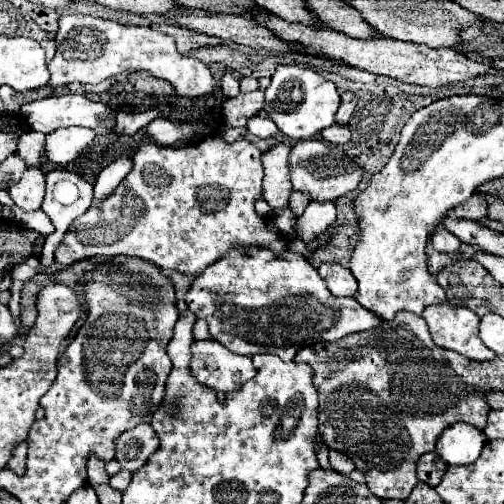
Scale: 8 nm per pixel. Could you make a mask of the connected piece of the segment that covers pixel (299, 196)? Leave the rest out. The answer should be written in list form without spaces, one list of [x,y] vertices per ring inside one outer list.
[[[293,190],[291,192],[291,198],[289,198],[289,208],[299,216],[305,208],[307,208],[307,204],[311,202],[311,198],[309,198],[309,194],[305,194],[305,192],[297,192],[297,190]]]

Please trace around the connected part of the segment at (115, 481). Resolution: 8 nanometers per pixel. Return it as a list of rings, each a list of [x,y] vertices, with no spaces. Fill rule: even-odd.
[[[121,470],[121,472],[117,472],[117,474],[109,480],[109,486],[115,488],[117,492],[125,492],[125,488],[129,486],[129,482],[131,482],[131,472],[129,472],[129,470]]]

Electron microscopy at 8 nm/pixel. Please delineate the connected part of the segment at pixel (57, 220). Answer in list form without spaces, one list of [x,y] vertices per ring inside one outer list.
[[[51,170],[47,172],[47,192],[45,192],[45,198],[43,198],[43,204],[41,204],[41,210],[51,218],[51,222],[55,224],[55,232],[49,234],[45,238],[45,244],[43,244],[43,252],[41,252],[41,266],[43,268],[49,268],[53,266],[55,258],[53,258],[53,252],[57,248],[57,244],[61,242],[65,230],[69,228],[69,224],[85,214],[85,210],[91,206],[91,200],[93,200],[93,184],[83,180],[81,176],[69,172],[69,170]]]

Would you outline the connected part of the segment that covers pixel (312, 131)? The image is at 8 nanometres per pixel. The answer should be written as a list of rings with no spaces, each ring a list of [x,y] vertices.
[[[279,66],[265,90],[265,112],[277,124],[277,128],[295,140],[307,140],[321,130],[335,124],[335,114],[339,108],[339,92],[331,80],[325,80],[313,68],[299,66]]]

